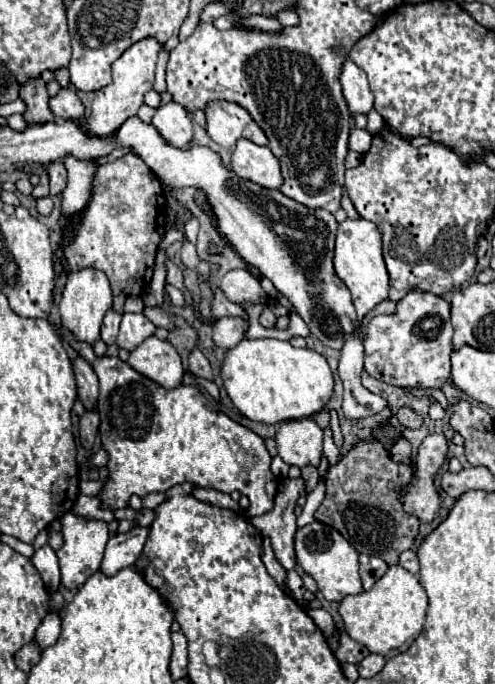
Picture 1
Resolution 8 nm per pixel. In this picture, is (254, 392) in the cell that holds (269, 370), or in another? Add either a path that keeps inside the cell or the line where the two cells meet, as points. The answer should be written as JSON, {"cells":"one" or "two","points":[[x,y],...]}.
{"cells":"one","points":[[261,387]]}

